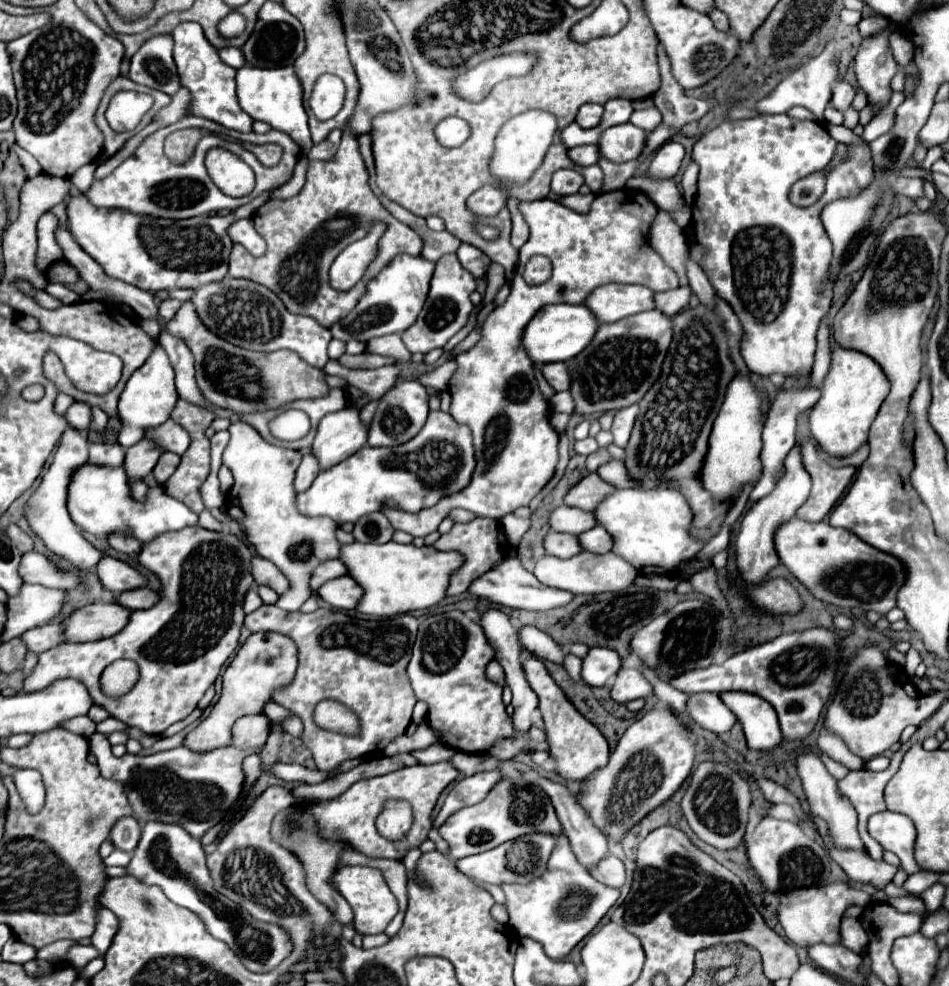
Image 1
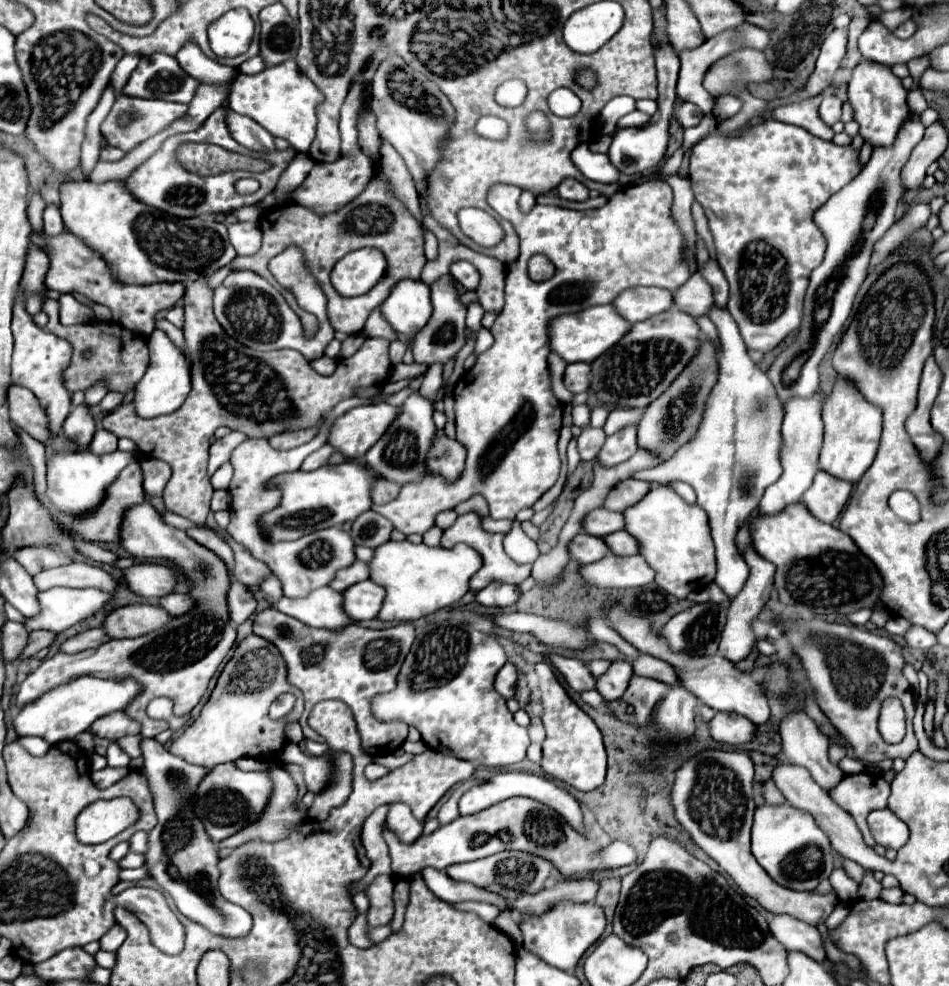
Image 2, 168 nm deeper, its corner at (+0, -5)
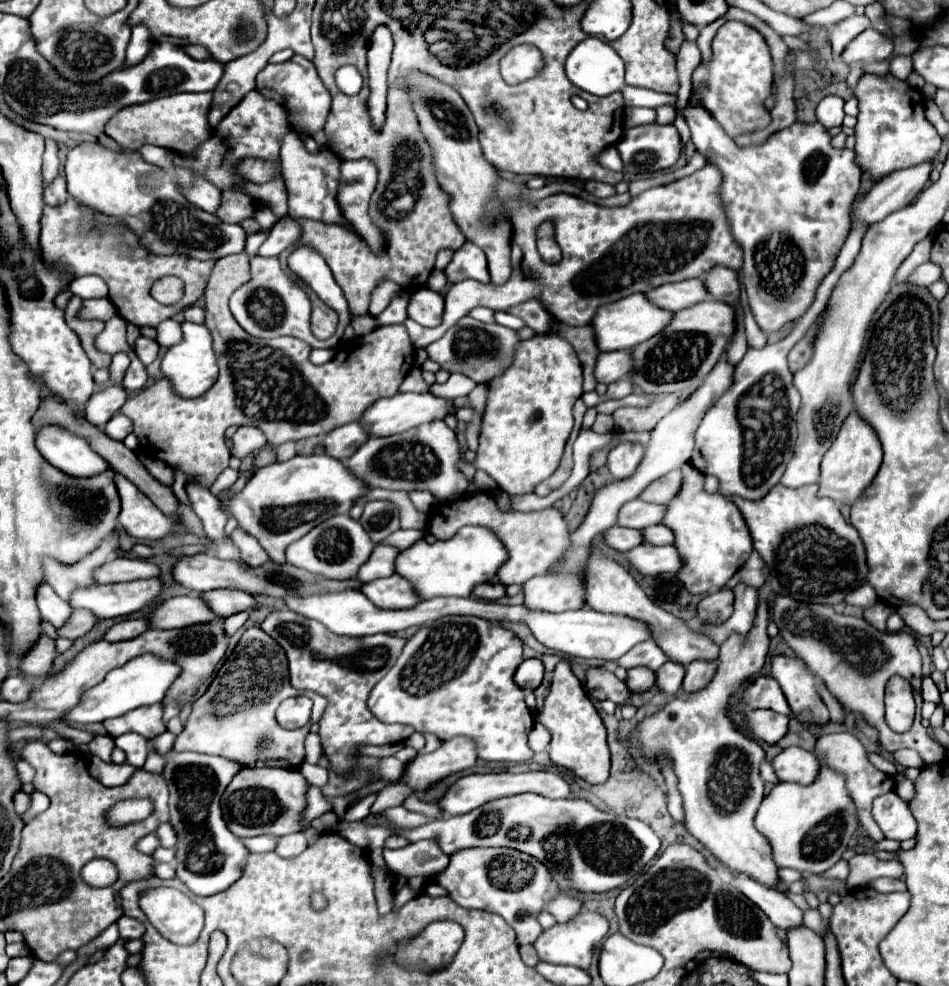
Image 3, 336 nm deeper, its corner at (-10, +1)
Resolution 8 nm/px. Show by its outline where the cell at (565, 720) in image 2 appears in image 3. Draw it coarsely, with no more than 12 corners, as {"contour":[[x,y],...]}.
{"contour":[[565,660],[543,712],[553,764],[589,784],[611,768],[603,720]]}

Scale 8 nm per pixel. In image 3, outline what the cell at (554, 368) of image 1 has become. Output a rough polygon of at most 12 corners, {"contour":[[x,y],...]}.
{"contour":[[631,350],[599,354],[593,374],[611,384],[631,370]]}

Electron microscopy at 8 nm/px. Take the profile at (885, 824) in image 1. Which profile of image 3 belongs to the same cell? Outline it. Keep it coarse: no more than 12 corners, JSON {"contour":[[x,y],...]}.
{"contour":[[895,792],[873,802],[885,838],[909,840],[917,822]]}

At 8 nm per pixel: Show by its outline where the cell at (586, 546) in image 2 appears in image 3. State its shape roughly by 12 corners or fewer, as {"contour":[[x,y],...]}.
{"contour":[[611,526],[603,534],[609,548],[629,552],[643,542],[641,530]]}

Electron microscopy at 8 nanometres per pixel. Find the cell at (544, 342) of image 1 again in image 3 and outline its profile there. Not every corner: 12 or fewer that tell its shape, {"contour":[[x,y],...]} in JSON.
{"contour":[[631,294],[597,308],[601,352],[631,350],[661,332],[671,312]]}

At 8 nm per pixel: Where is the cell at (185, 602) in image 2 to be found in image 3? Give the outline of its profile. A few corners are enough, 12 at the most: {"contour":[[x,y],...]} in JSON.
{"contour":[[233,588],[209,590],[201,598],[217,616],[253,610],[251,594]]}

